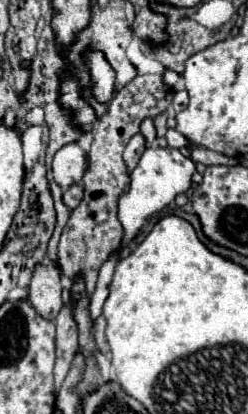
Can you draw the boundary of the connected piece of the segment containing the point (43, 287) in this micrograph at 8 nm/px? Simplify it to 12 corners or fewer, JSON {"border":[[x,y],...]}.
{"border":[[57,263],[35,267],[29,301],[45,319],[55,319],[61,301]]}

